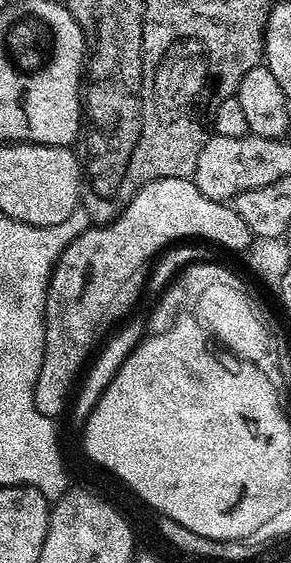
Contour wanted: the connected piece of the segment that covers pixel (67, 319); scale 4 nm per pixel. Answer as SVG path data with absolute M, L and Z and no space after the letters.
M158 178L157 181L142 186L115 221L88 228L84 234L77 236L77 240L73 240L73 244L69 244L69 248L65 248L65 252L55 264L51 283L47 285L45 356L35 385L35 403L37 412L41 412L41 416L52 420L58 419L58 414L62 412L63 405L67 402L67 393L70 392L71 385L73 390L93 351L108 337L112 327L122 323L132 313L131 305L138 300L139 293L143 290L147 269L150 266L152 269L157 256L162 255L168 247L180 240L191 240L187 238L208 238L209 241L216 242L227 250L242 250L242 252L253 242L249 224L245 224L245 220L235 210L234 205L206 198L191 178Z

